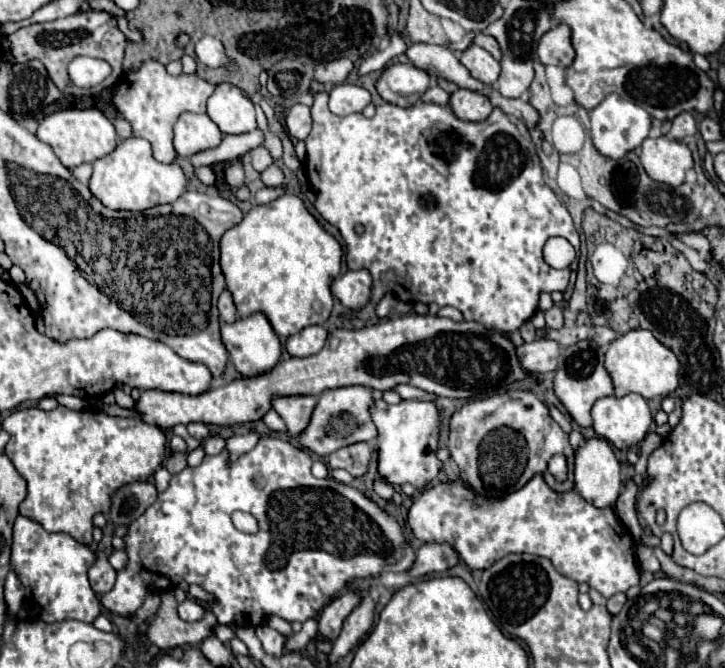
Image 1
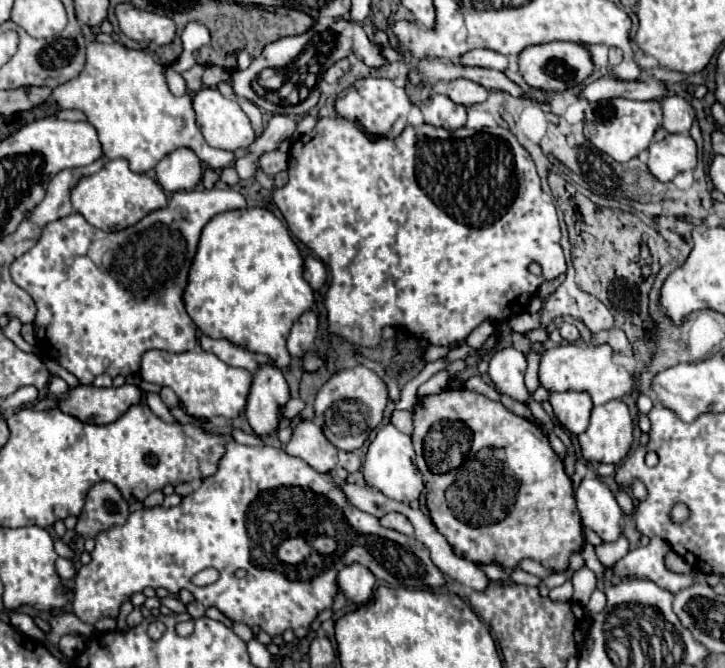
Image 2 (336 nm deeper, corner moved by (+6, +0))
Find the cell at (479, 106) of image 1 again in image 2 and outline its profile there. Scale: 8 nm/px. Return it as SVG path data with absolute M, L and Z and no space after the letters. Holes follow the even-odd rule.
M433 94L425 102L421 102L421 112L427 124L457 130L467 122L467 108L449 100L449 96Z

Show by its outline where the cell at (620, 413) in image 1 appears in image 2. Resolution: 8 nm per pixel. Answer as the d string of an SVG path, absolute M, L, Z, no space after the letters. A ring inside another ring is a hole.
M611 400L603 406L595 406L591 410L589 428L583 434L579 434L581 454L593 466L597 466L601 462L619 464L627 456L627 452L631 448L631 442L633 442L633 418L631 418L629 406L623 400Z

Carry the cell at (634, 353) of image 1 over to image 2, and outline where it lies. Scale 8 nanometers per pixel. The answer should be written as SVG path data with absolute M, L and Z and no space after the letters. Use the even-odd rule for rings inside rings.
M563 344L555 346L541 354L541 366L539 366L539 382L547 390L585 390L591 394L591 400L595 406L605 404L615 398L623 398L633 392L635 378L625 368L615 364L613 360L613 348L609 344L599 346L587 346L587 344Z

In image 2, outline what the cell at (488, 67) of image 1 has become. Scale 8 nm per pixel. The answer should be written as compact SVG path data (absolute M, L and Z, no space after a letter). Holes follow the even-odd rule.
M457 78L457 80L451 80L449 82L449 88L447 88L447 96L457 102L457 104L463 104L463 106L473 106L477 102L483 102L487 100L489 96L489 90L483 88L481 84L473 82L473 80L467 80L467 78Z

